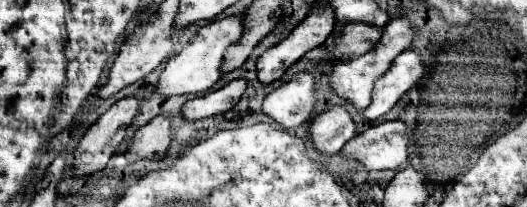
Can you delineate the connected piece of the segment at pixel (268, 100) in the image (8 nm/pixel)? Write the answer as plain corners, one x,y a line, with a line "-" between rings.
299,71
291,81
271,91
263,101
263,111
283,127
297,127
311,119
317,105
317,91
313,83
315,75

